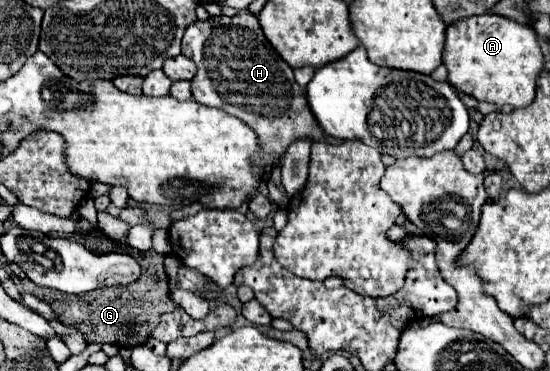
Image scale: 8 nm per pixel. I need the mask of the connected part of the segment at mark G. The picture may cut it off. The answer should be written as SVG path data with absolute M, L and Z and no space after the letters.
M141 252L135 256L141 264L141 278L135 284L129 284L125 288L105 288L105 290L93 290L89 294L79 296L79 302L75 302L75 308L61 308L65 314L73 316L57 316L67 326L77 326L87 342L109 342L119 348L135 348L141 346L149 334L151 328L159 322L159 316L163 312L175 310L175 302L169 300L169 278L165 274L163 260L165 256L157 252Z

